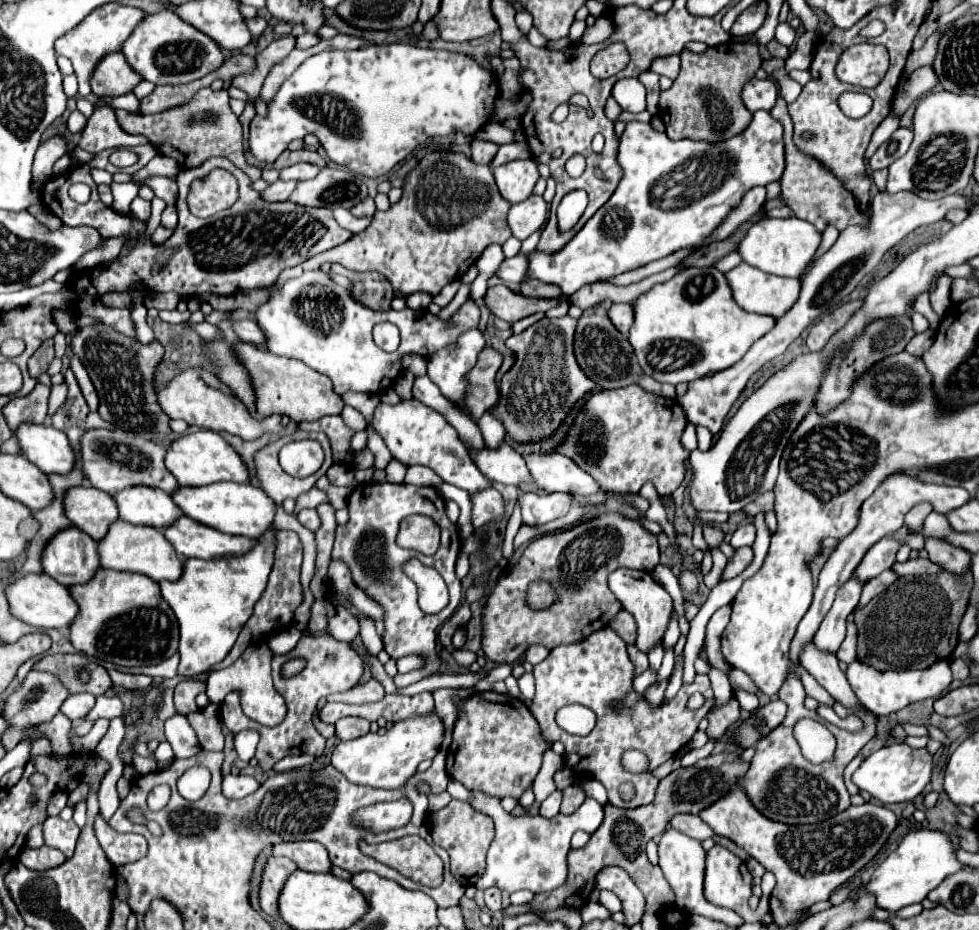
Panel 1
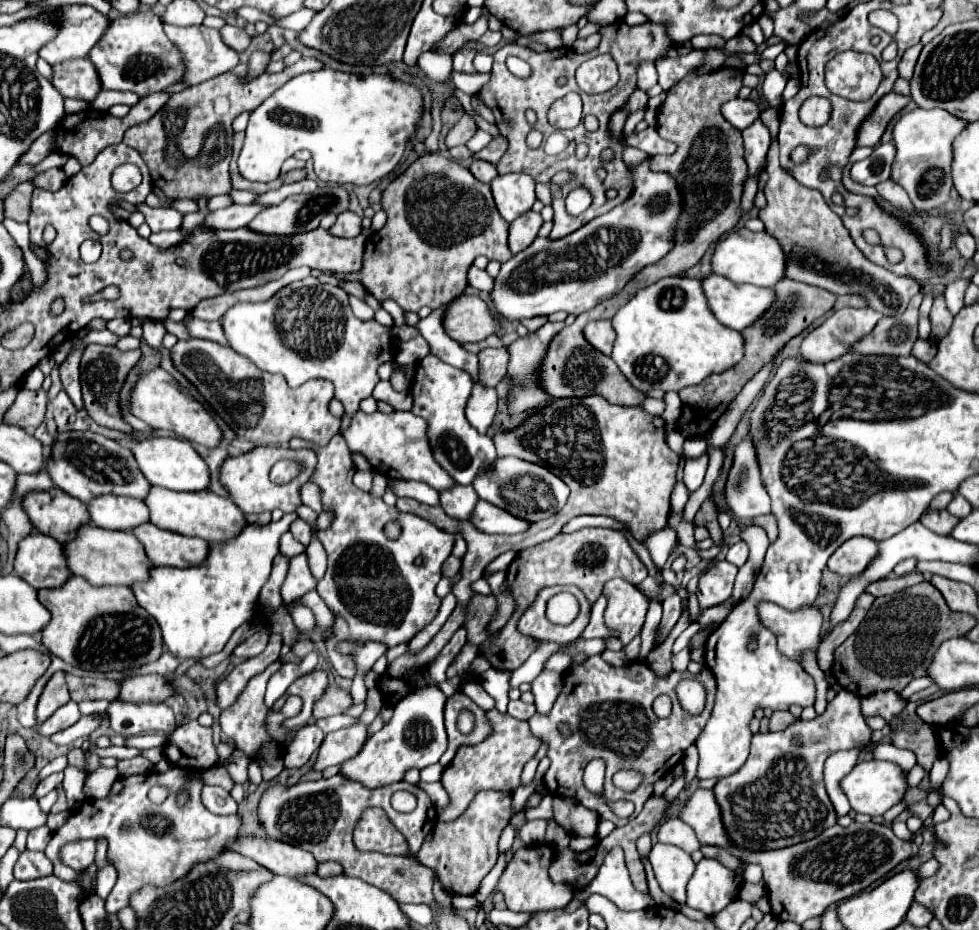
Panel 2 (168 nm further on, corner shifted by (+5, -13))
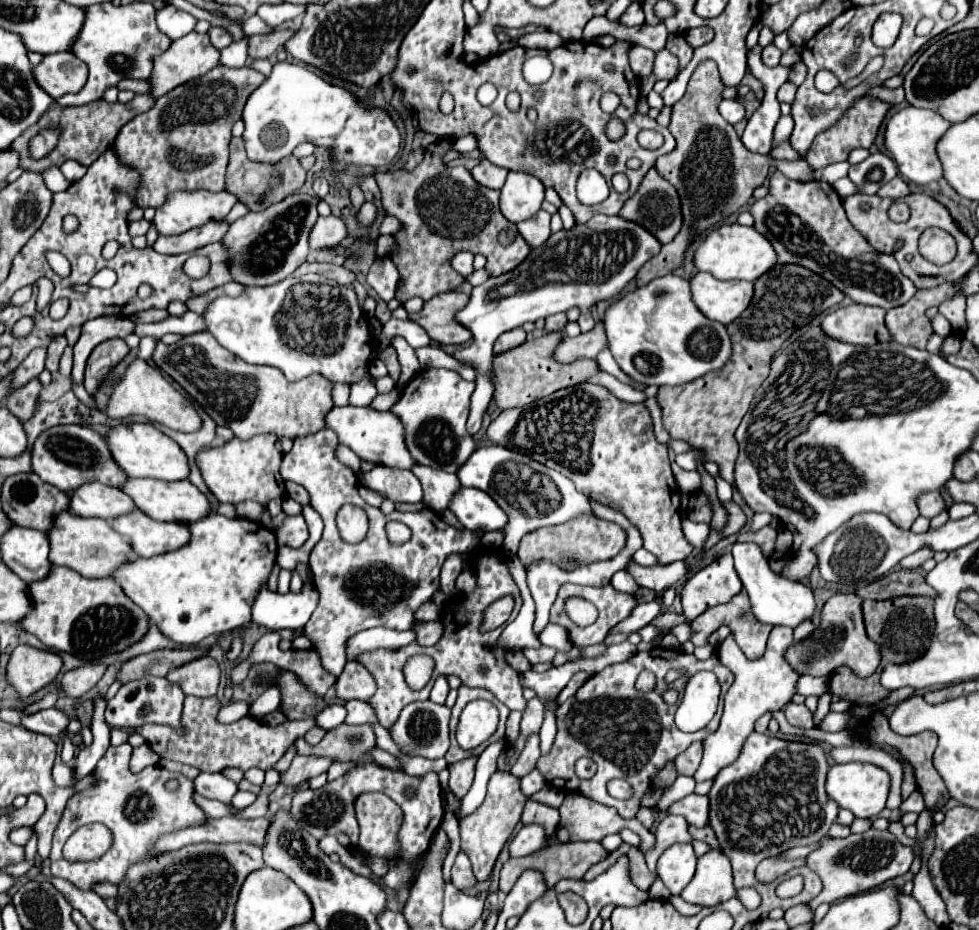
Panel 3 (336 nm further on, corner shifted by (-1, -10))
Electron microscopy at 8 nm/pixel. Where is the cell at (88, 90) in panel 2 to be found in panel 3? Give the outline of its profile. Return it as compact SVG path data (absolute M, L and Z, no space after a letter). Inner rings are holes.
M74 53L46 55L44 61L34 69L38 85L48 91L54 99L66 93L78 93L88 79L88 67Z

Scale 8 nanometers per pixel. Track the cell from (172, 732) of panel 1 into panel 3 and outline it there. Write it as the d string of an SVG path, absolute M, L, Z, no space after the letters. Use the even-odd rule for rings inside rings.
M146 677L146 679L138 679L138 681L122 685L116 697L108 701L104 717L106 717L106 723L116 729L128 731L146 723L158 723L158 725L169 725L178 733L183 733L182 701L184 701L184 693L178 685L168 683L162 677Z

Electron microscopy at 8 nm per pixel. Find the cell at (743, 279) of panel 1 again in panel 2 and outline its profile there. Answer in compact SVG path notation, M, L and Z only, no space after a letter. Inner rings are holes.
M710 274L702 280L702 290L706 296L708 308L712 310L716 320L720 320L720 324L724 324L732 330L744 330L746 326L756 322L776 300L774 290L770 290L770 288L758 288L752 284L734 284L728 278L722 278L716 274Z

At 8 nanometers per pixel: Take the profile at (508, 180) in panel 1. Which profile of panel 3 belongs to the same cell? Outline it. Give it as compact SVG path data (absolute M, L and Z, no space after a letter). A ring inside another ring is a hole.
M508 173L508 179L500 193L500 211L512 221L520 223L532 217L544 201L544 185L530 173Z

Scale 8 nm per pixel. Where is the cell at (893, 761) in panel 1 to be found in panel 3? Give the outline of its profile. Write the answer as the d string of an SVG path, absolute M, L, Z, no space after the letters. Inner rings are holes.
M870 763L834 765L828 771L826 791L840 807L850 809L856 817L876 817L886 807L886 797L890 793L890 775L882 767Z

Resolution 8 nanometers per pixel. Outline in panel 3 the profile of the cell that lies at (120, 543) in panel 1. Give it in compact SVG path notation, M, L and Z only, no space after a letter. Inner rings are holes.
M66 511L56 519L54 531L48 533L48 539L50 539L50 561L54 565L70 567L78 571L82 577L90 577L90 579L112 577L114 571L120 565L124 565L134 551L130 543L110 527L108 521L72 515L70 511Z

